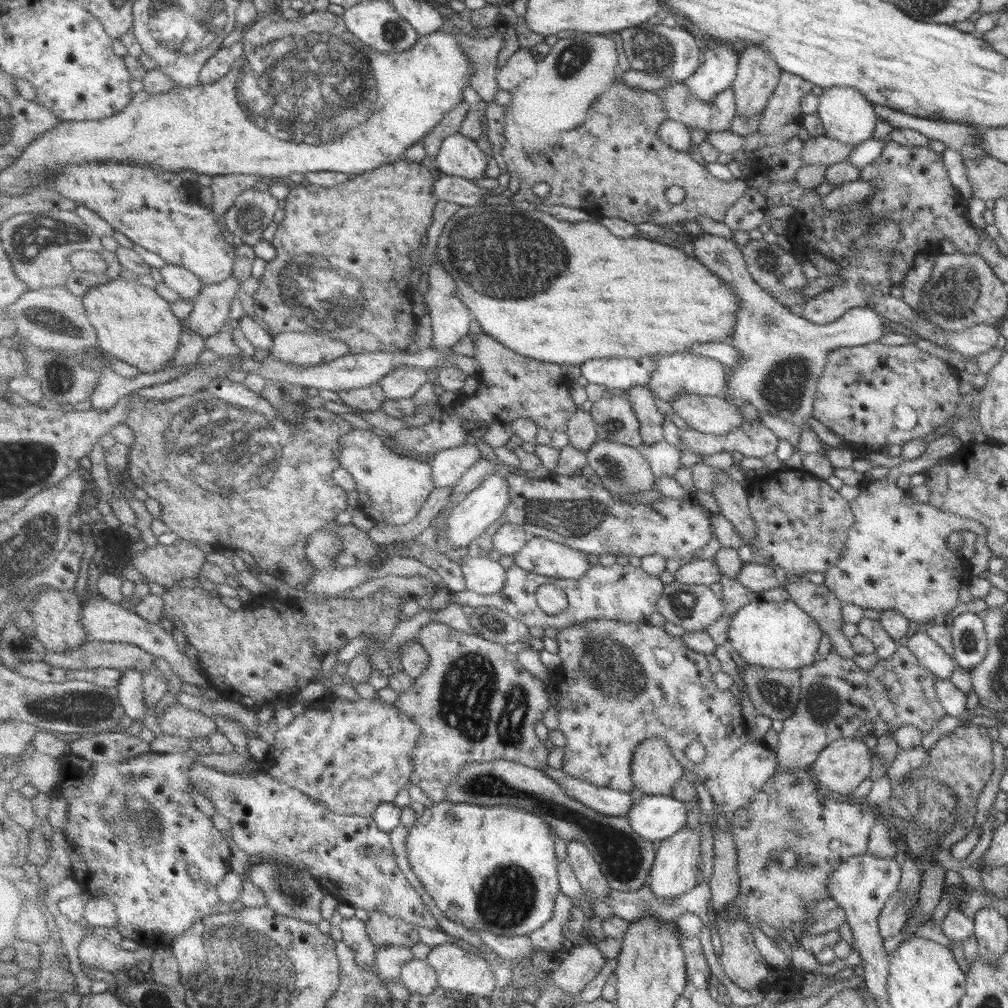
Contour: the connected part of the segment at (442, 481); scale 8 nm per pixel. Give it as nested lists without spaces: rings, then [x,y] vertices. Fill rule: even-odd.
[[[466,443],[458,448],[443,449],[431,458],[435,488],[455,486],[464,475],[481,461],[482,454],[475,445]]]

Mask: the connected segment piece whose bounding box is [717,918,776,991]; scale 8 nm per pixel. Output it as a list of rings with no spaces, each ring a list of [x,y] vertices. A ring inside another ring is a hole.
[[[726,919],[717,921],[719,934],[723,944],[723,953],[720,956],[721,964],[725,968],[727,976],[742,990],[752,990],[758,986],[773,982],[776,976],[776,970],[770,967],[759,953],[755,940],[751,934],[751,930],[747,922],[743,919],[736,919],[730,922]]]

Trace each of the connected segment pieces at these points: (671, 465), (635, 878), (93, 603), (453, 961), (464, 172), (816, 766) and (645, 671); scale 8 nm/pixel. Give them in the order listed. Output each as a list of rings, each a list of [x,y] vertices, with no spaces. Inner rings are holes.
[[[667,441],[655,445],[644,443],[640,449],[651,462],[658,477],[676,476],[683,466],[682,451]]]
[[[516,761],[468,763],[448,787],[449,802],[469,802],[480,806],[522,807],[546,819],[553,830],[569,842],[583,842],[597,858],[613,889],[637,891],[647,886],[657,861],[660,844],[634,830],[628,816],[606,815],[570,796],[564,787],[544,770]]]
[[[88,594],[85,604],[84,620],[82,620],[82,623],[84,623],[88,639],[91,641],[122,642],[140,646],[144,651],[151,652],[154,656],[166,660],[171,665],[173,671],[176,674],[178,673],[180,678],[184,680],[184,683],[197,685],[202,690],[212,687],[208,678],[205,678],[199,670],[196,670],[196,662],[192,662],[185,652],[180,650],[178,642],[172,636],[173,632],[168,632],[166,628],[162,628],[162,624],[146,621],[138,612],[126,610],[120,603],[107,599],[103,594],[92,596]]]
[[[446,943],[435,947],[428,959],[438,971],[440,984],[448,990],[486,998],[496,990],[496,974],[478,953]]]
[[[461,133],[448,136],[436,158],[440,170],[447,175],[472,181],[486,178],[490,168],[488,154],[478,146],[476,140]]]
[[[842,738],[819,753],[809,772],[819,786],[851,796],[861,782],[867,781],[871,770],[867,746],[858,739]]]
[[[594,620],[584,622],[584,624],[578,624],[578,626],[568,626],[568,628],[564,628],[564,630],[559,632],[557,640],[561,647],[559,656],[562,659],[562,664],[555,673],[555,680],[557,683],[554,688],[557,692],[561,693],[562,696],[558,704],[558,718],[560,720],[559,730],[564,733],[569,742],[565,749],[564,765],[562,768],[564,768],[566,772],[572,774],[572,776],[586,779],[592,784],[601,787],[615,788],[630,793],[634,790],[634,787],[637,786],[637,783],[634,782],[633,779],[632,762],[634,760],[634,755],[638,752],[638,746],[642,746],[642,744],[644,744],[646,740],[650,740],[650,738],[662,738],[662,740],[666,740],[666,742],[670,744],[674,756],[682,761],[685,768],[695,772],[699,778],[707,784],[707,788],[714,798],[713,813],[716,811],[716,808],[717,812],[734,812],[736,814],[739,811],[744,811],[744,808],[749,804],[753,796],[764,788],[768,779],[772,777],[774,772],[778,769],[778,758],[776,754],[770,752],[770,750],[766,750],[764,746],[760,746],[758,742],[754,742],[754,740],[746,734],[746,728],[744,728],[744,722],[742,722],[742,714],[740,714],[740,702],[738,702],[739,695],[736,695],[736,693],[734,694],[734,691],[731,692],[729,689],[720,690],[720,688],[716,686],[714,672],[710,670],[710,662],[708,662],[706,654],[698,653],[696,650],[688,648],[681,637],[674,638],[674,636],[670,636],[666,628],[652,626],[652,624],[646,621],[630,624],[630,622],[620,622],[618,620],[598,620],[598,622]],[[662,650],[672,652],[672,655],[674,655],[674,660],[672,660],[672,663],[668,664],[668,666],[664,666],[664,664],[662,664],[662,658],[658,658],[658,652],[660,652],[664,658],[668,658],[666,652],[662,652]],[[694,741],[701,742],[707,748],[707,758],[704,764],[693,762],[688,758],[688,754],[686,754],[687,746],[690,746]]]

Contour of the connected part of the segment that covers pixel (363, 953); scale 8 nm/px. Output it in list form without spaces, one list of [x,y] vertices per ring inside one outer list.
[[[354,916],[343,919],[341,924],[343,940],[357,952],[357,961],[362,969],[371,970],[377,964],[376,943],[370,936],[367,922]]]

